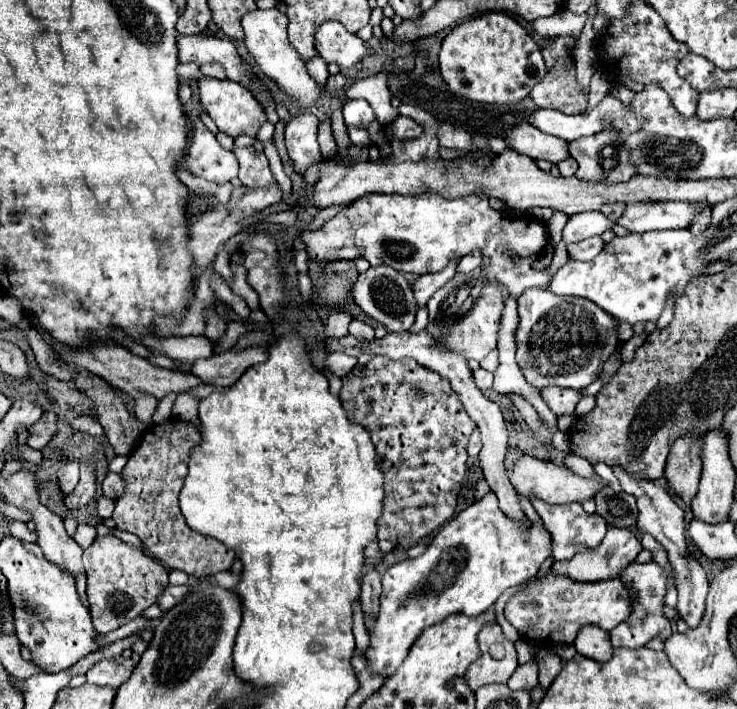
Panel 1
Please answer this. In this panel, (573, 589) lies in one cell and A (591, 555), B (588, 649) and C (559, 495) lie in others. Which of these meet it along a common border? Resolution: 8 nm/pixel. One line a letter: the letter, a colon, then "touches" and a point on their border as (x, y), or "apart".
A: touches (581, 581)
B: touches (593, 624)
C: apart

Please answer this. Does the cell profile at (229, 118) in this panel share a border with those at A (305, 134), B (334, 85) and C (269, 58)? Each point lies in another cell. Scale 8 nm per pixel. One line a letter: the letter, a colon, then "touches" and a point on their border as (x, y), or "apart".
A: apart
B: apart
C: apart

